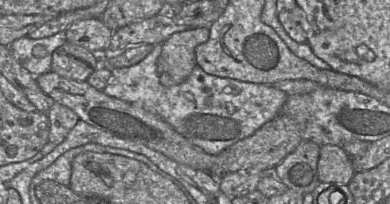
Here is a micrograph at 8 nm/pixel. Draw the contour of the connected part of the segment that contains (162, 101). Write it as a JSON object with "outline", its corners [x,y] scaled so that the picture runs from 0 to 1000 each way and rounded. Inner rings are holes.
{"outline":[[[415,216],[392,221],[390,250],[346,319],[285,338],[279,402],[264,451],[277,471],[354,510],[392,544],[449,642],[474,672],[495,711],[538,760],[562,760],[605,696],[651,657],[685,598],[708,578],[731,510],[738,466],[692,412],[659,412],[536,368],[503,314],[485,377],[462,412],[418,422],[403,338],[403,294],[415,255]]]}

